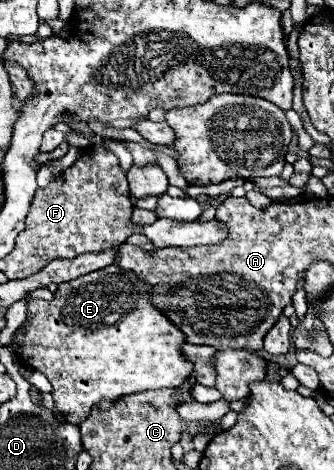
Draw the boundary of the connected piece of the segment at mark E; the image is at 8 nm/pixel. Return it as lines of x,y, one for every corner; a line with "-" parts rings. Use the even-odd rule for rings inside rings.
112,264
76,280
62,282
54,292
54,300
36,298
28,302
28,318
20,338
22,350
18,358
50,380
54,404
64,418
74,418
80,424
92,408
102,402
116,402
122,396
146,390
180,388
184,384
192,372
192,364
184,360
180,352
184,334
162,312
152,308
150,298
144,280

